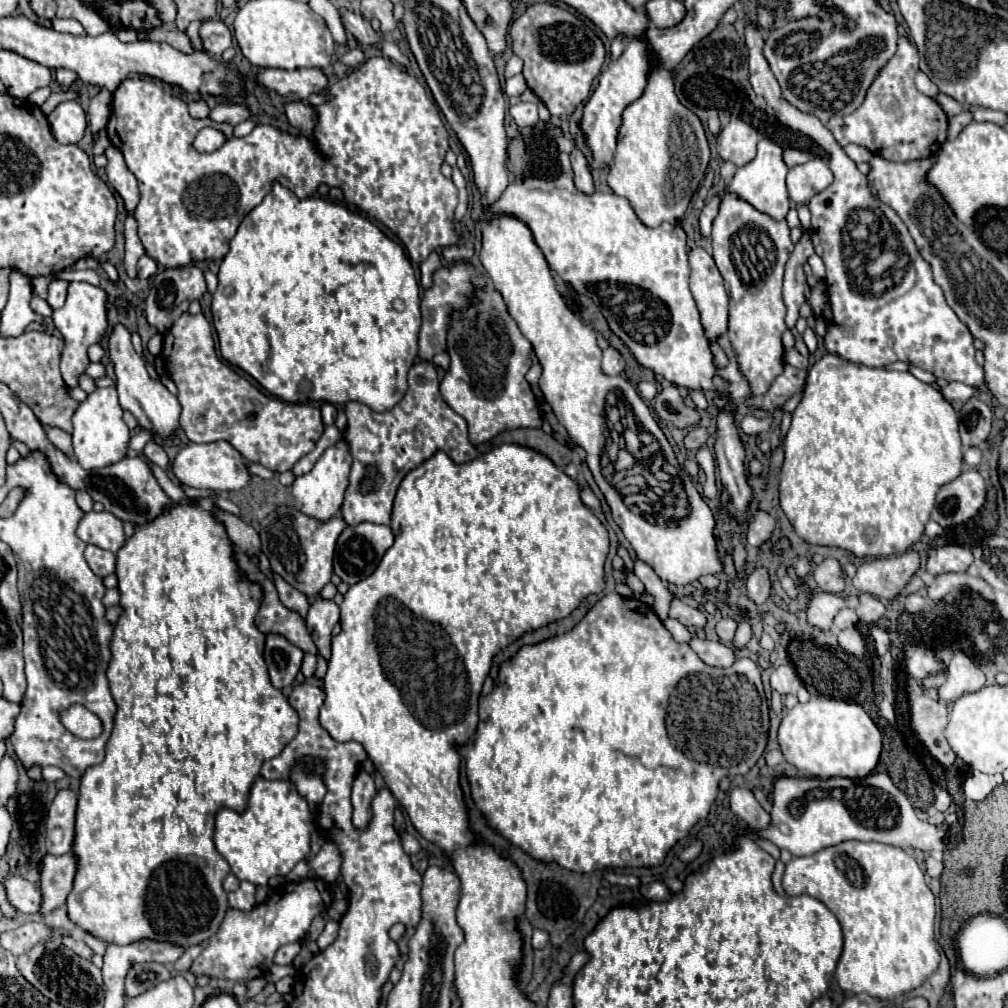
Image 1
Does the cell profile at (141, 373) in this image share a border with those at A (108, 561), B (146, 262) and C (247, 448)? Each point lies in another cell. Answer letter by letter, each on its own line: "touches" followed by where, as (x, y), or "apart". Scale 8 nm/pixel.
A: apart
B: apart
C: touches (181, 410)

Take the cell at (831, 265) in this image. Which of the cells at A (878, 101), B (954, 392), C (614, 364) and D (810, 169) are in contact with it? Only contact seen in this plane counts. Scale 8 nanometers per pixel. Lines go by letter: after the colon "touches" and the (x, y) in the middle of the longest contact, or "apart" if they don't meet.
A: touches (833, 136)
B: touches (963, 383)
C: apart
D: touches (828, 185)

